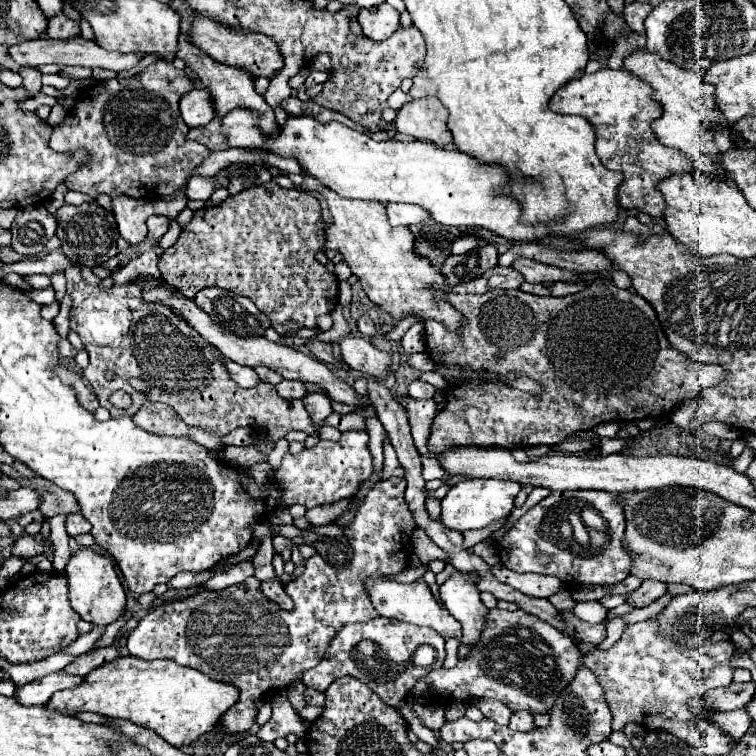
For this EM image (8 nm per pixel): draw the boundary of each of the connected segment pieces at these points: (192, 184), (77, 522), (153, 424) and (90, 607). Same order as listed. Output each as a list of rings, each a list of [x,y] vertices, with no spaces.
[[[192,178],[190,182],[188,182],[188,188],[186,188],[186,198],[188,200],[202,200],[202,202],[206,202],[208,198],[210,198],[210,194],[212,194],[212,190],[214,190],[216,186],[214,186],[214,180],[210,180],[210,178]]]
[[[76,512],[76,514],[68,514],[68,520],[66,520],[66,530],[68,530],[68,534],[70,536],[78,536],[78,534],[86,534],[86,532],[90,532],[90,522],[80,514],[80,512]]]
[[[144,402],[142,408],[136,412],[136,416],[132,416],[132,420],[148,432],[168,436],[188,436],[188,426],[168,404]]]
[[[80,546],[80,550],[70,556],[64,572],[70,586],[70,604],[82,620],[88,620],[92,624],[110,624],[122,616],[126,608],[126,592],[108,556],[102,556],[88,546]]]

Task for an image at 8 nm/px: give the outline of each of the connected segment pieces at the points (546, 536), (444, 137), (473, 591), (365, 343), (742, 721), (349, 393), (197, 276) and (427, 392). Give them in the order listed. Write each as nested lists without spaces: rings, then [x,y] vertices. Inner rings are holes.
[[[564,490],[564,492],[552,492],[548,498],[538,502],[534,508],[530,508],[508,532],[506,536],[496,544],[500,562],[514,570],[514,572],[538,572],[538,574],[550,574],[560,578],[562,582],[570,584],[618,584],[622,582],[632,568],[632,556],[624,548],[622,538],[624,538],[624,528],[626,528],[626,518],[624,518],[624,504],[620,500],[620,494],[614,492],[604,492],[604,490]],[[594,512],[594,518],[598,514],[600,526],[590,526],[586,522],[584,514]]]
[[[434,96],[416,98],[396,110],[394,126],[398,132],[408,134],[416,140],[432,140],[434,144],[446,146],[452,142],[452,134],[446,128],[448,110]]]
[[[454,572],[448,578],[448,584],[440,586],[440,598],[446,610],[456,620],[460,620],[464,628],[464,638],[458,650],[458,658],[464,658],[470,652],[468,646],[480,638],[480,632],[484,628],[484,614],[488,608],[482,604],[478,588],[466,572]]]
[[[344,336],[342,340],[338,340],[340,350],[342,350],[342,358],[344,362],[356,370],[362,372],[362,376],[376,376],[378,380],[382,380],[390,368],[390,354],[378,350],[372,346],[370,340],[362,338],[362,336]]]
[[[734,710],[734,712],[716,712],[716,716],[712,716],[712,720],[716,720],[716,724],[720,724],[720,728],[724,728],[730,736],[742,738],[752,724],[752,718],[748,712],[744,710]]]
[[[138,276],[138,280],[144,282],[144,300],[146,302],[160,302],[160,304],[166,304],[168,308],[172,308],[172,312],[176,312],[178,316],[182,316],[194,330],[198,330],[198,334],[208,340],[212,346],[216,346],[226,358],[234,360],[234,362],[240,362],[244,366],[266,366],[266,368],[272,368],[276,372],[280,372],[284,378],[288,380],[300,380],[300,382],[310,382],[310,384],[318,384],[322,390],[326,390],[328,398],[334,400],[334,402],[342,402],[342,404],[348,404],[352,408],[362,408],[362,406],[370,406],[370,400],[368,398],[362,398],[358,396],[358,392],[354,390],[352,384],[348,384],[346,380],[340,380],[324,362],[304,354],[304,352],[298,352],[290,346],[284,346],[284,344],[276,344],[276,342],[270,342],[266,340],[264,336],[258,336],[258,338],[236,338],[236,334],[232,332],[224,332],[220,326],[212,324],[210,316],[204,316],[204,310],[198,308],[194,304],[194,300],[186,300],[184,296],[180,294],[174,294],[172,290],[168,290],[166,286],[160,286],[158,282],[148,282],[146,276]]]
[[[268,182],[266,186],[248,188],[236,196],[228,196],[218,206],[196,210],[178,242],[160,256],[158,268],[166,282],[176,284],[180,280],[182,284],[176,288],[188,298],[206,286],[234,290],[236,294],[248,296],[256,308],[272,320],[272,328],[286,336],[298,328],[316,328],[316,318],[330,314],[338,304],[338,278],[316,260],[316,252],[322,246],[324,222],[320,202],[308,192],[296,188],[286,190],[276,182]]]
[[[414,380],[408,384],[408,396],[414,398],[414,400],[422,400],[422,398],[434,398],[436,394],[436,388],[428,382],[422,382],[422,380]]]

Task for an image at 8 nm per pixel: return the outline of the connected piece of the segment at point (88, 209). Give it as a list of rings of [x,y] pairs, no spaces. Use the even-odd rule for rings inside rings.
[[[84,202],[80,206],[64,204],[56,210],[56,218],[58,218],[56,236],[62,240],[62,252],[66,256],[72,256],[72,260],[76,260],[78,264],[98,266],[118,254],[116,240],[120,238],[120,234],[116,228],[116,220],[114,220],[112,212],[104,210],[96,202],[90,202],[90,204]]]

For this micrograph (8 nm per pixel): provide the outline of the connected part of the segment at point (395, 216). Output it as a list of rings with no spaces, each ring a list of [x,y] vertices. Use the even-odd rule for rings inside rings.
[[[388,204],[386,208],[392,226],[412,226],[430,218],[430,214],[424,208],[412,204]]]

